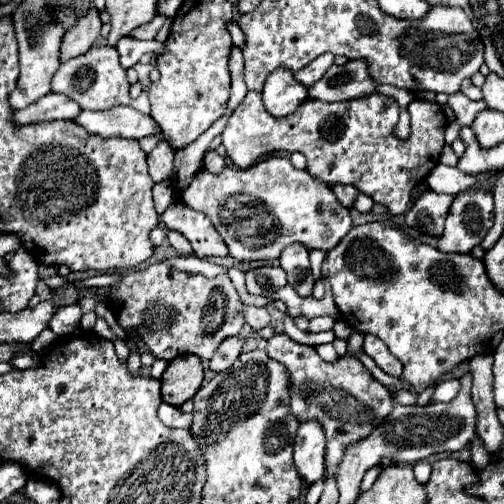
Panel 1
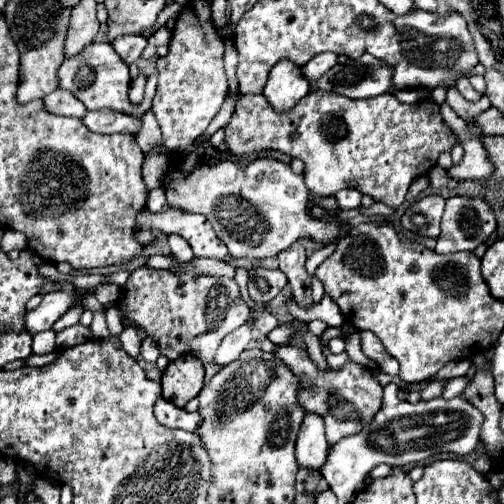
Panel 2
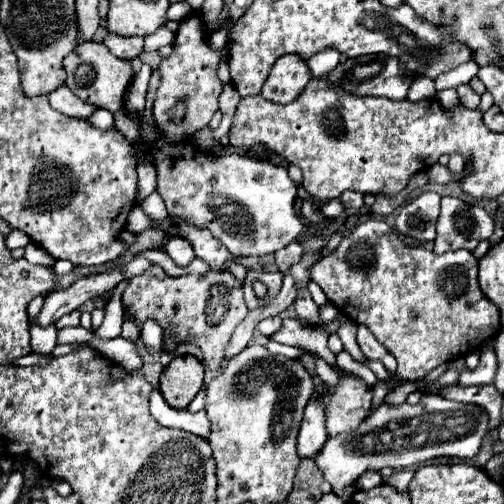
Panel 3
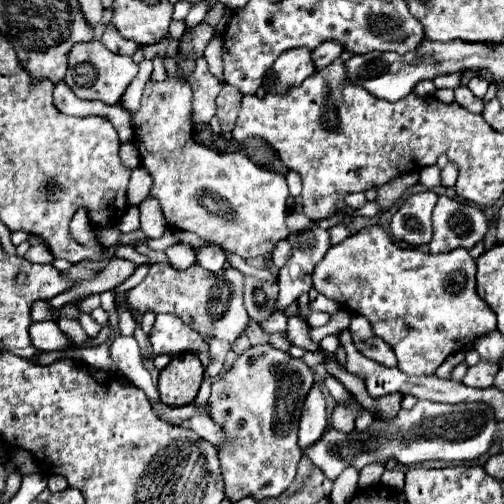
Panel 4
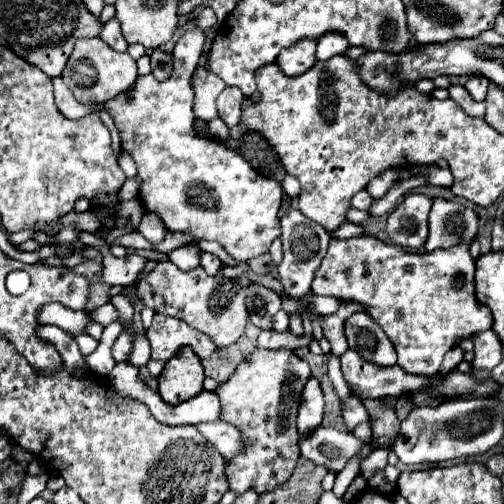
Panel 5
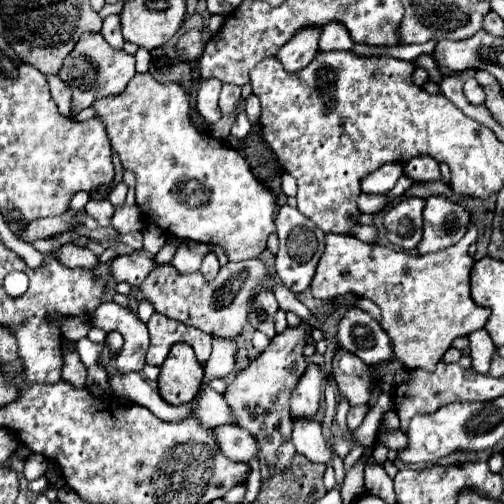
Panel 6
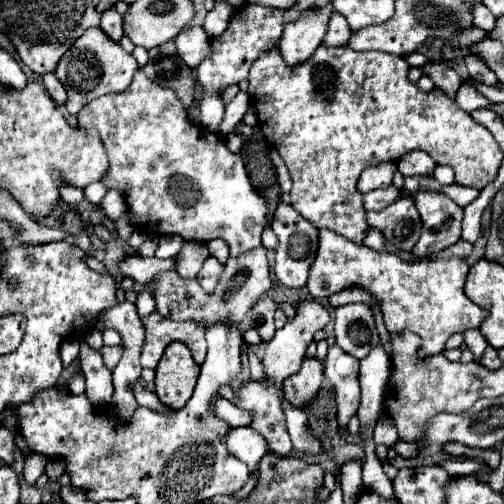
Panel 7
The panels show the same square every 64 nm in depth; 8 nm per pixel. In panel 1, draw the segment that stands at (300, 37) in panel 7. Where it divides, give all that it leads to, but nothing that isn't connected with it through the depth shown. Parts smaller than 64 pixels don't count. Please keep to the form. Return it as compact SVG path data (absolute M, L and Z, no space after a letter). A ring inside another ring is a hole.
M276 68L276 72L266 78L262 98L272 116L288 116L308 98L308 88L304 88L288 68Z

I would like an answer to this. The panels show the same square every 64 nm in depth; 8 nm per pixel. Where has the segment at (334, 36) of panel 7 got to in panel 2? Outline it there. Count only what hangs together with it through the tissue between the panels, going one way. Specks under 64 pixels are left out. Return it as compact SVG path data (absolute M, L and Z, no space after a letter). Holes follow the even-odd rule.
M322 52L320 56L314 56L306 66L304 66L304 76L312 82L316 82L324 72L328 72L332 66L336 66L338 56L334 52Z

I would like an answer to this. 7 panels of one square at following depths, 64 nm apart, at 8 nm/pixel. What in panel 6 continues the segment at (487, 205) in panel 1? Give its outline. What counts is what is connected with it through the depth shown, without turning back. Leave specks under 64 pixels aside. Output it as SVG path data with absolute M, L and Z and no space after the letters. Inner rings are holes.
M428 196L424 200L424 234L416 246L418 254L430 254L456 244L470 220L470 212L460 204L442 198Z

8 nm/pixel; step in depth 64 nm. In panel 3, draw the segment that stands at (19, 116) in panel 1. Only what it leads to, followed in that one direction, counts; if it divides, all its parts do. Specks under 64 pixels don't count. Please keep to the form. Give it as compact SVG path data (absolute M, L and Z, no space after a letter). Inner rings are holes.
M62 84L60 88L56 88L56 92L50 94L50 106L66 116L74 116L74 118L88 118L92 116L92 112L96 112L98 108L92 108L92 104L84 104L84 100L80 100L76 94L72 94L70 88L66 88L66 84Z

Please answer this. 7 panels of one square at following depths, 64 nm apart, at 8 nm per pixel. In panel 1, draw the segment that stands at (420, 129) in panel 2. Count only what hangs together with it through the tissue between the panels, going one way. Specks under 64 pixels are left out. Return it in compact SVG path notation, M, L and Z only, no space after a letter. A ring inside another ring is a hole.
M248 92L246 98L240 102L240 106L230 116L224 132L222 132L222 144L226 146L228 158L238 168L252 166L260 156L276 150L284 152L300 152L306 156L308 166L306 170L314 180L320 180L322 184L328 184L330 188L336 184L352 184L360 192L368 194L374 202L384 204L390 214L402 214L406 212L410 204L410 192L416 188L418 182L422 182L430 170L438 164L440 150L444 146L444 130L446 130L446 118L442 112L442 106L428 100L414 100L408 106L410 114L410 136L406 140L400 140L394 130L400 118L400 108L394 98L386 98L384 94L372 94L356 100L346 102L322 102L308 98L300 108L286 118L276 118L270 112L264 110L262 94Z

